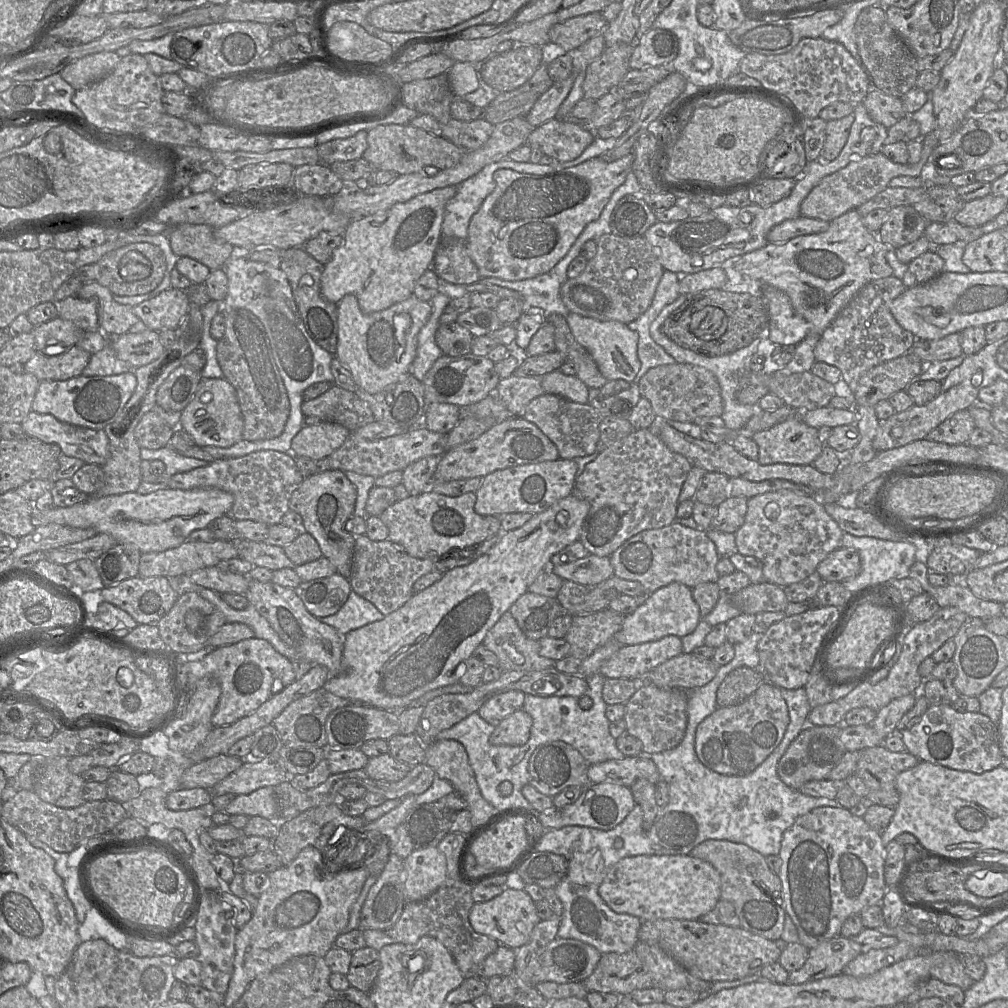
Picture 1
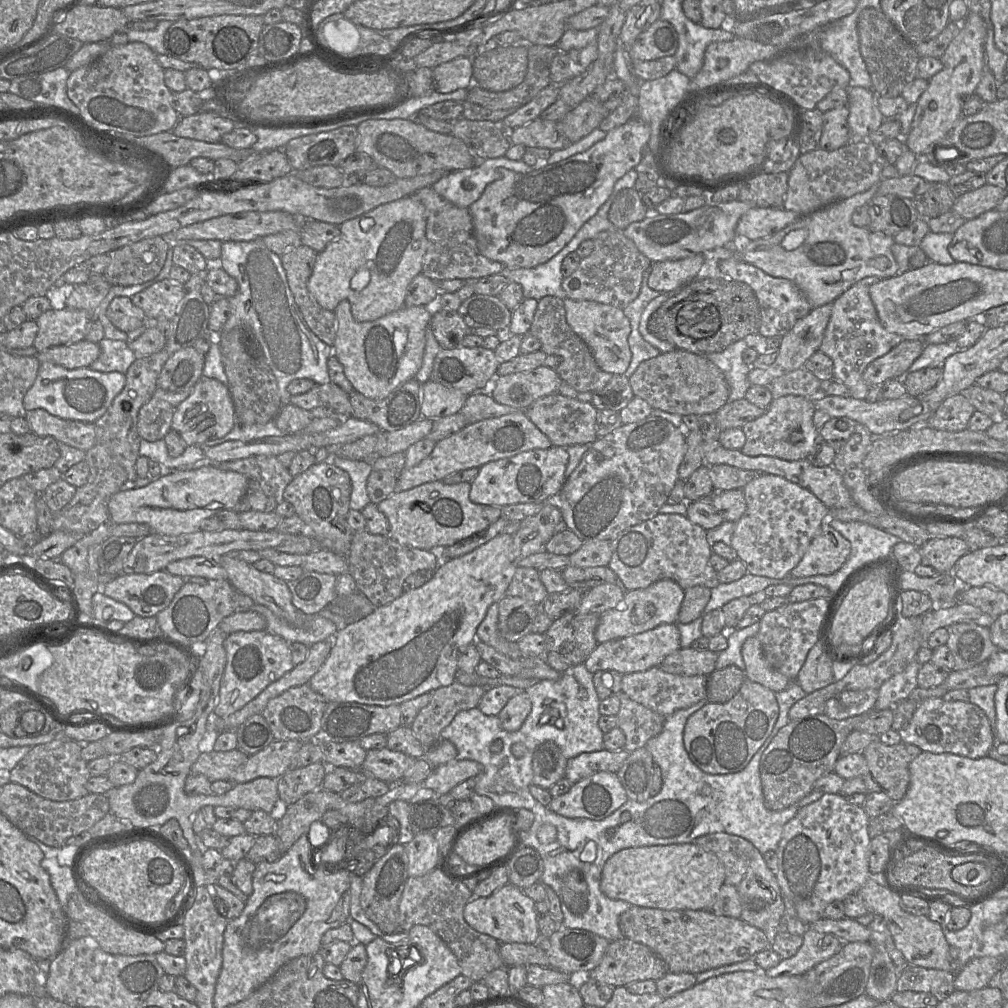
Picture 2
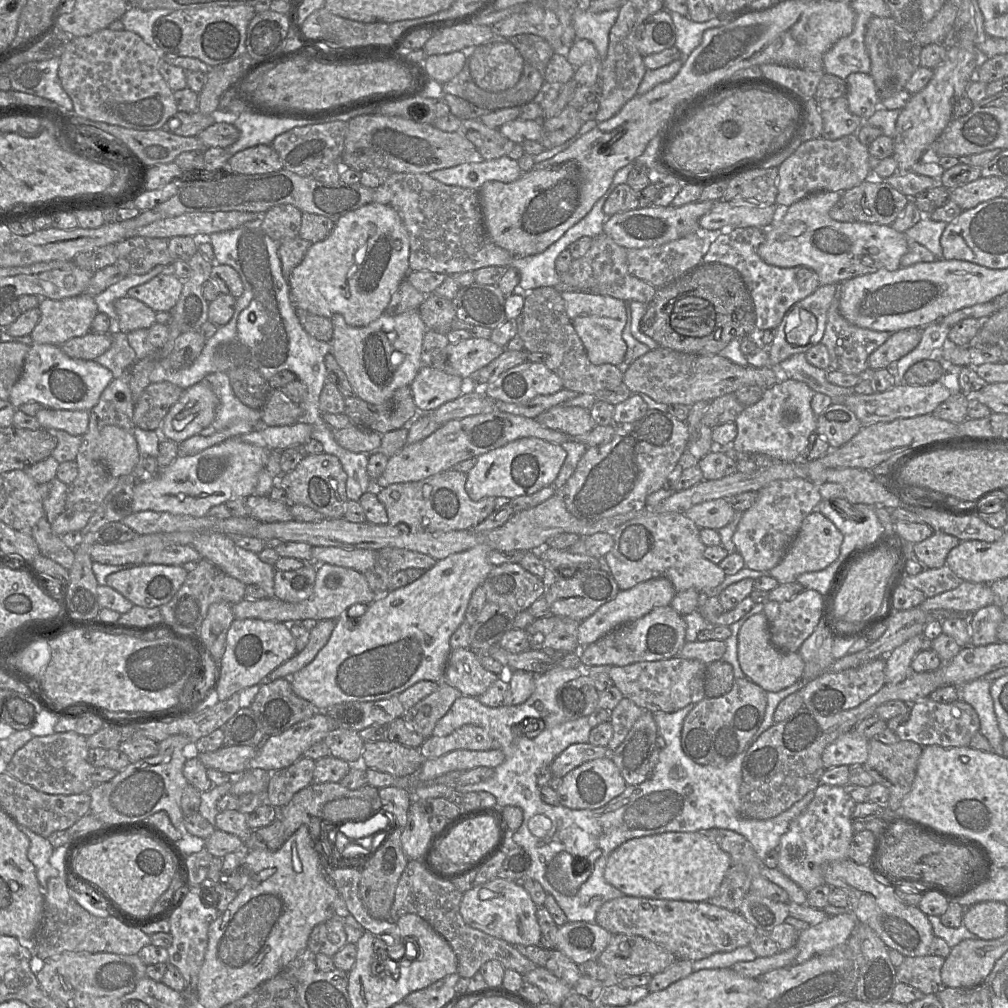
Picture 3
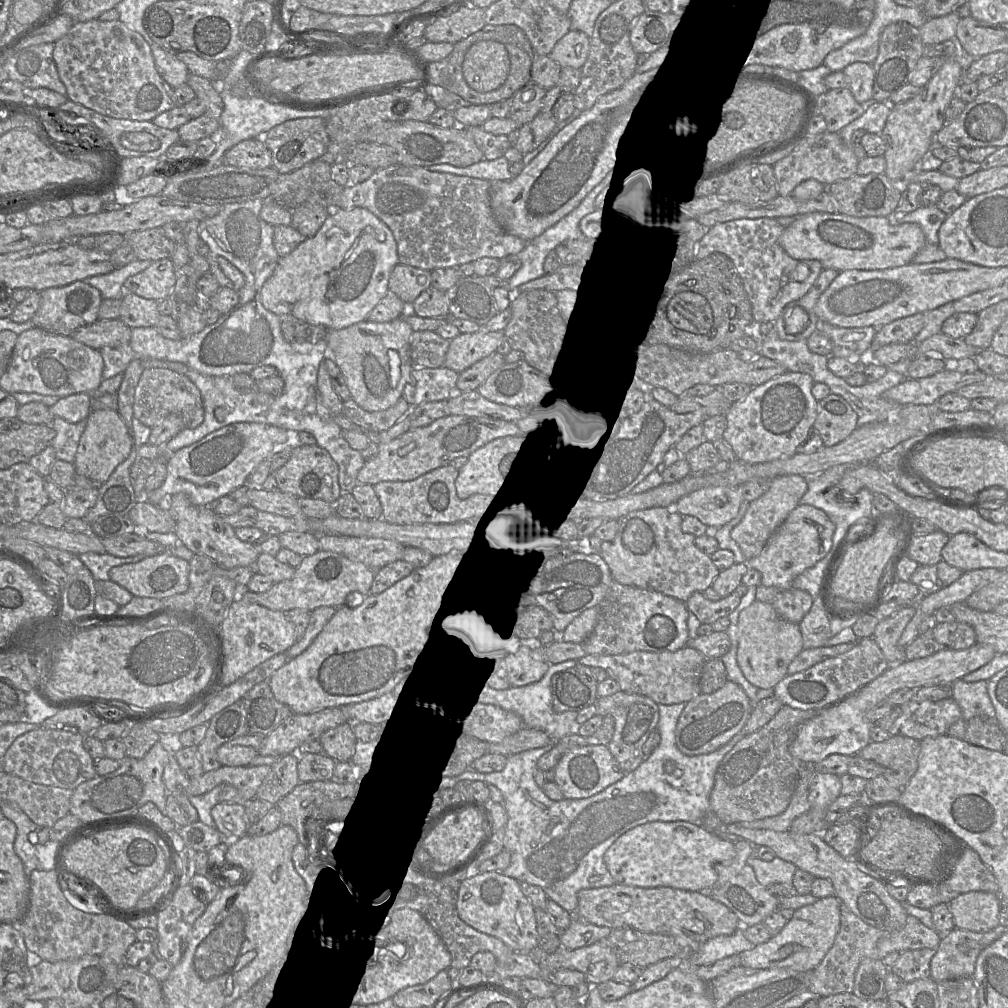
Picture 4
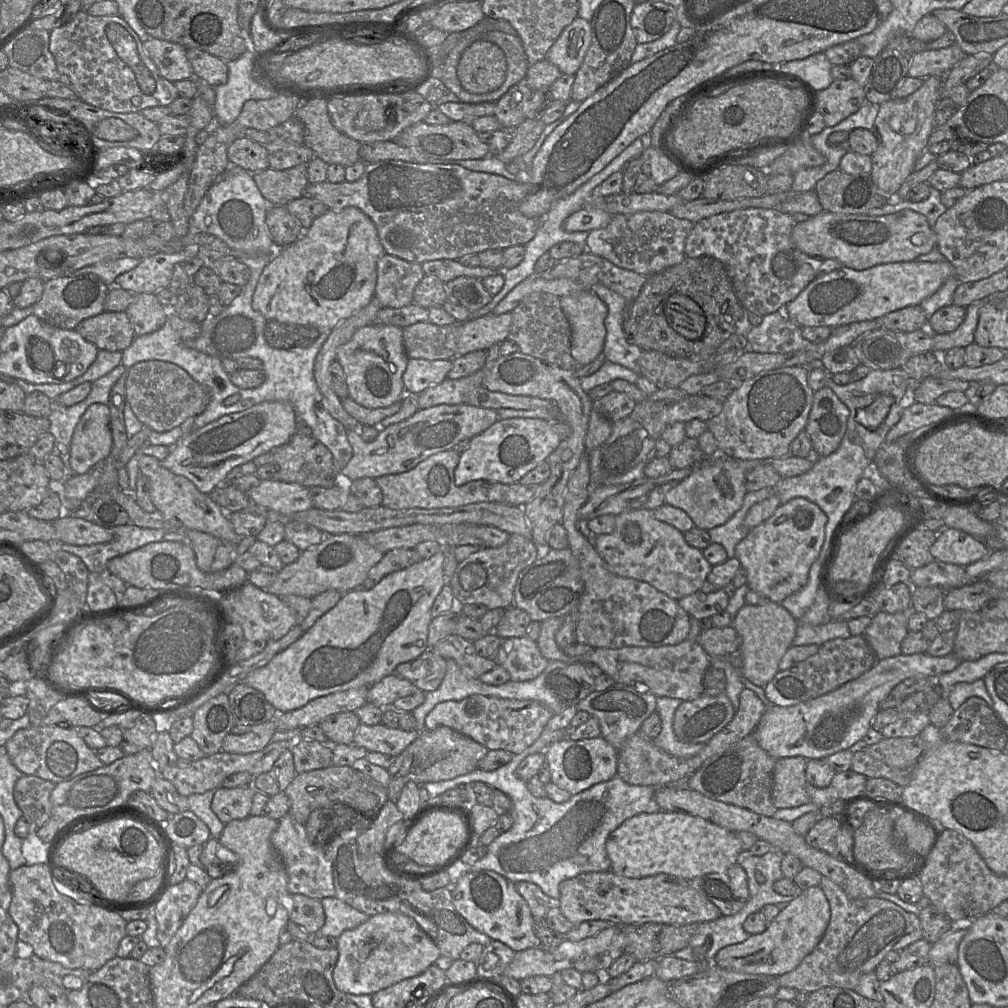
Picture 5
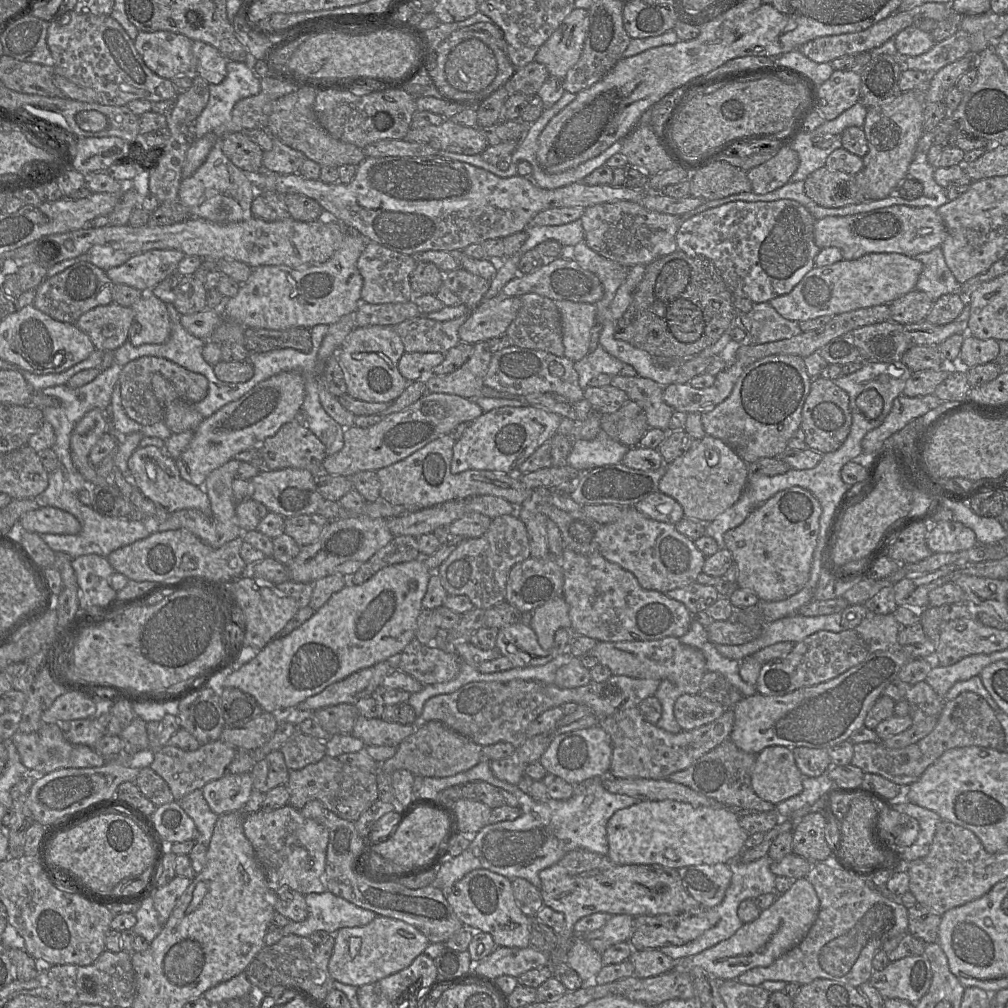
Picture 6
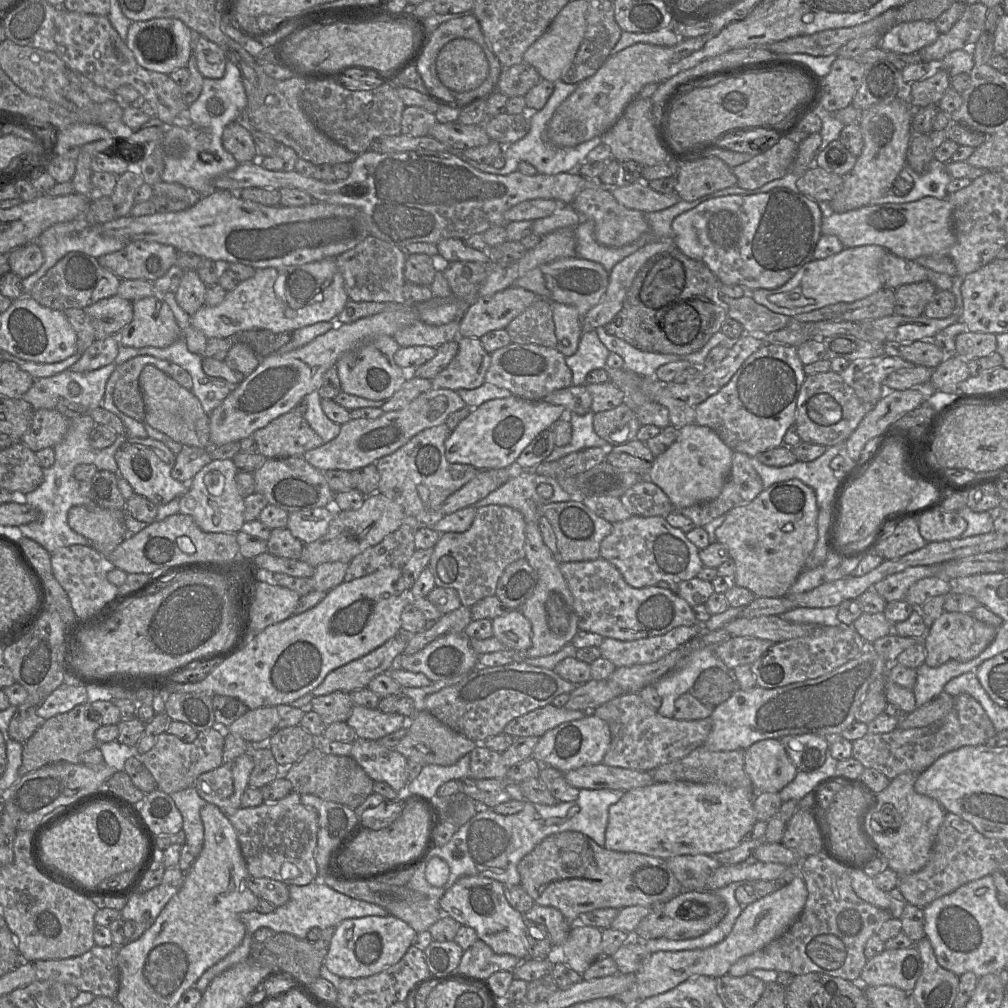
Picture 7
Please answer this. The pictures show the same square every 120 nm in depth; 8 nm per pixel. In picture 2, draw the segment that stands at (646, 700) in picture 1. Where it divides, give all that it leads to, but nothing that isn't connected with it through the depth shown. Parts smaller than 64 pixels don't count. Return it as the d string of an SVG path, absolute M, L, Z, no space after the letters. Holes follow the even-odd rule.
M622 691L618 694L620 709L617 714L618 728L626 737L625 750L632 752L646 746L647 742L661 733L665 717L632 700Z

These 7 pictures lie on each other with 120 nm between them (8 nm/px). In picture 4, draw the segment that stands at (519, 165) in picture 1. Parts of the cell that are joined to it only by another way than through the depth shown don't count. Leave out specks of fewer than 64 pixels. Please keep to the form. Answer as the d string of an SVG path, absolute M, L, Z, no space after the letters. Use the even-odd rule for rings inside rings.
M503 156L495 160L484 159L467 167L457 167L451 164L435 164L427 169L435 172L485 179L492 182L513 179L514 175L510 172L509 166L510 162Z

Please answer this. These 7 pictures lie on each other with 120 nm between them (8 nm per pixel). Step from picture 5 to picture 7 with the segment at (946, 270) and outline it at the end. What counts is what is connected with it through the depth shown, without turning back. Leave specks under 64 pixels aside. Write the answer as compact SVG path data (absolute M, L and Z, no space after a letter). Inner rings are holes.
M878 245L844 248L827 258L813 259L806 263L779 288L756 289L748 294L772 312L789 317L839 302L852 303L884 287L881 261L888 252L890 251Z

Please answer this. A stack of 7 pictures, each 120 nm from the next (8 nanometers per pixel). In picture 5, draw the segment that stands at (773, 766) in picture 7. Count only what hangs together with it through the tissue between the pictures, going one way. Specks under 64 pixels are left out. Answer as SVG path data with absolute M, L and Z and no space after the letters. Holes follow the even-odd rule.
M801 756L777 759L772 776L772 801L777 809L808 804L806 762Z

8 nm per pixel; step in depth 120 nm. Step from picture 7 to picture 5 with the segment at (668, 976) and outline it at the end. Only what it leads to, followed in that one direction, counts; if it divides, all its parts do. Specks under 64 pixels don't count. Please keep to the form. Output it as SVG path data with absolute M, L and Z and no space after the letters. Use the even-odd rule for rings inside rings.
M819 886L802 890L792 901L779 912L777 917L768 923L766 930L760 934L750 935L745 941L726 946L718 951L713 964L720 968L749 974L780 976L794 970L801 961L812 952L821 941L831 917L830 905Z

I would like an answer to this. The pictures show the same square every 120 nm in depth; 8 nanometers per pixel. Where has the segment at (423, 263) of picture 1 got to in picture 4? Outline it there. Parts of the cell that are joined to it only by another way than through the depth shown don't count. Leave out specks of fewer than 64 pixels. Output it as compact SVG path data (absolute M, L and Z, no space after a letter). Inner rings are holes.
M356 207L351 210L332 209L318 232L306 238L287 256L280 258L272 275L265 281L261 288L261 302L263 306L276 315L292 315L297 319L310 324L321 325L329 329L342 329L357 322L367 320L370 311L386 295L389 276L393 268L399 263L397 254L397 243L389 227L377 216L365 208Z

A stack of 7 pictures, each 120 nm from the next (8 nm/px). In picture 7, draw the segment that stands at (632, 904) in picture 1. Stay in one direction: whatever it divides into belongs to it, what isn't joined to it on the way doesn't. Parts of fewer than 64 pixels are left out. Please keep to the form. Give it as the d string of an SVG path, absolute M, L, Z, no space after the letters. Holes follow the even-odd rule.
M663 782L633 789L609 807L605 848L666 860L678 855L714 855L737 847L755 824L755 791L724 784Z

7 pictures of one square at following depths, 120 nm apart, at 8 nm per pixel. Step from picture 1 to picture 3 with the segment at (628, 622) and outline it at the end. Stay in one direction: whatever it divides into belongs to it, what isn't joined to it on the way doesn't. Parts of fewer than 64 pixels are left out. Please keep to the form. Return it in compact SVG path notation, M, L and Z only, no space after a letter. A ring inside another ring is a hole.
M664 577L652 578L630 589L620 590L614 599L600 606L595 613L580 622L578 629L580 647L585 647L599 640L624 623L643 617L656 607L669 606L675 594L674 586Z

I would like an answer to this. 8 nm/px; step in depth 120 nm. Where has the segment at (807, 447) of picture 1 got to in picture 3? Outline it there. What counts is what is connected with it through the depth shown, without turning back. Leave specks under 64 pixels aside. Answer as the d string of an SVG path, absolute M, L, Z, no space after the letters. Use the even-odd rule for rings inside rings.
M782 378L773 386L764 389L763 396L757 403L746 406L734 421L737 426L737 436L730 445L732 449L742 453L761 453L778 461L798 461L801 453L809 444L809 437L816 433L817 415L811 407L815 392L805 383Z

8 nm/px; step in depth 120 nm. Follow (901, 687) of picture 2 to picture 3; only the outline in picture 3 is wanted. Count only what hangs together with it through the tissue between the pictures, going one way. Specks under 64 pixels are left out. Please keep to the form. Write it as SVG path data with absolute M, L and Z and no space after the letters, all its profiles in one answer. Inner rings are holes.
M923 634L916 635L885 657L885 683L897 684L904 681L912 672L911 662L921 650Z

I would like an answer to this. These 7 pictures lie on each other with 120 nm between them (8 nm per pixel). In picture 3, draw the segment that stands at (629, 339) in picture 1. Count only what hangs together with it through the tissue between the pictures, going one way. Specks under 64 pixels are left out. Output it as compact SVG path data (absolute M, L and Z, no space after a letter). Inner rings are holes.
M564 291L561 297L565 302L566 313L591 363L618 366L623 361L627 350L627 345L622 338L627 318L625 301L611 296L580 291Z

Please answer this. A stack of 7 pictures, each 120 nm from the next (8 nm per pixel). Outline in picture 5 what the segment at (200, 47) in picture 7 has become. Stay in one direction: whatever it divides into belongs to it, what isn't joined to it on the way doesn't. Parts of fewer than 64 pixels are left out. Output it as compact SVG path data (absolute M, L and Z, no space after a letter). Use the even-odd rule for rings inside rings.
M196 48L187 49L186 56L193 68L194 78L199 82L206 82L212 87L227 82L228 61Z

